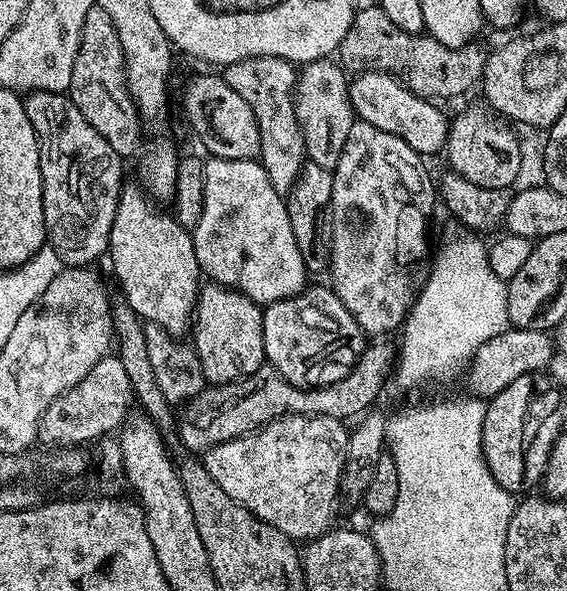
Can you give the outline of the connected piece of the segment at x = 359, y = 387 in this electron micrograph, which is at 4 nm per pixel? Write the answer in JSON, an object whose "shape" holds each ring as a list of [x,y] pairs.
{"shape":[[[387,342],[368,343],[353,370],[326,388],[298,388],[270,366],[259,368],[252,376],[236,380],[234,384],[204,387],[182,409],[183,416],[181,412],[178,417],[177,431],[182,447],[187,447],[188,453],[202,454],[221,442],[254,432],[278,416],[288,416],[290,412],[302,416],[332,416],[344,422],[350,421],[350,416],[362,417],[374,405],[371,403],[378,398],[383,383],[392,379],[397,364],[396,349],[383,343]]]}

